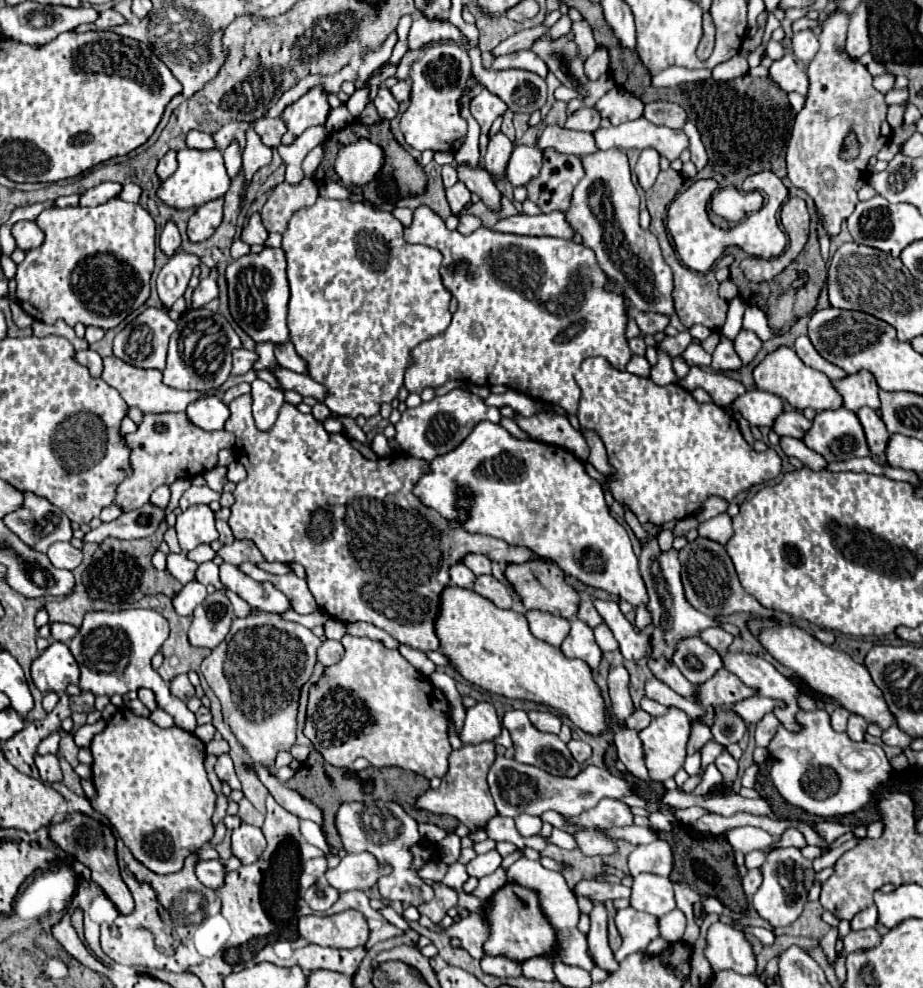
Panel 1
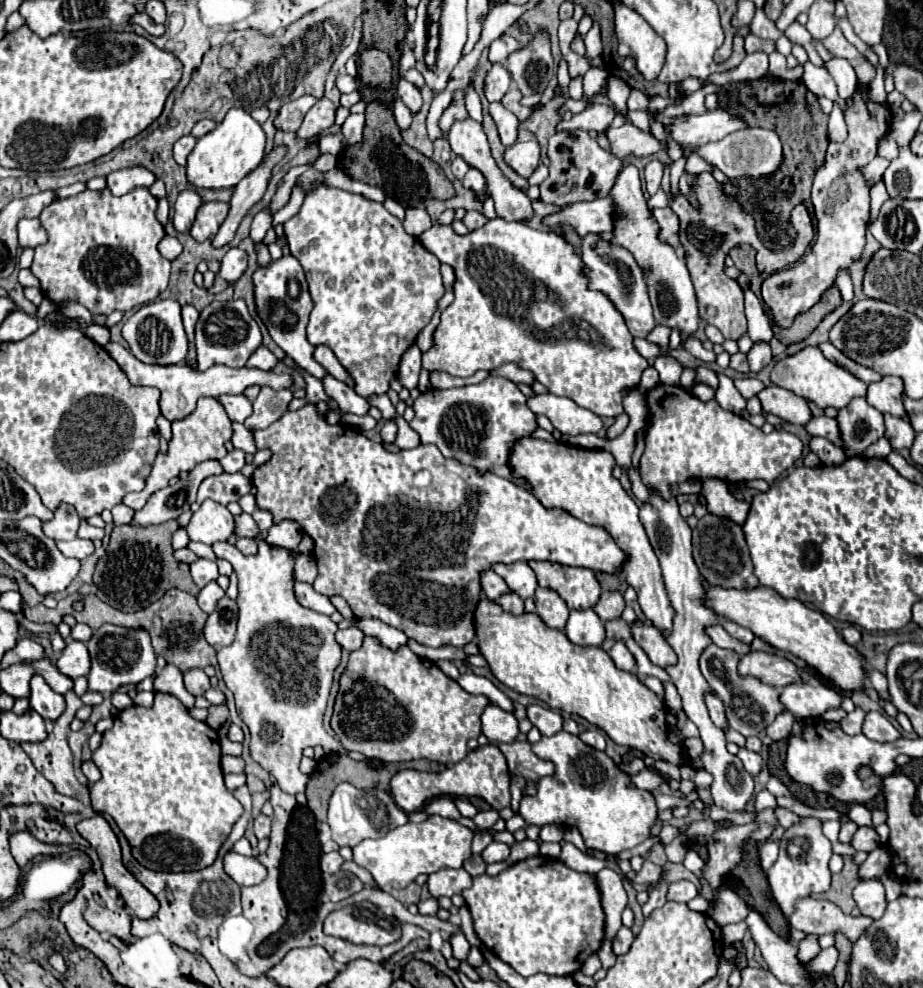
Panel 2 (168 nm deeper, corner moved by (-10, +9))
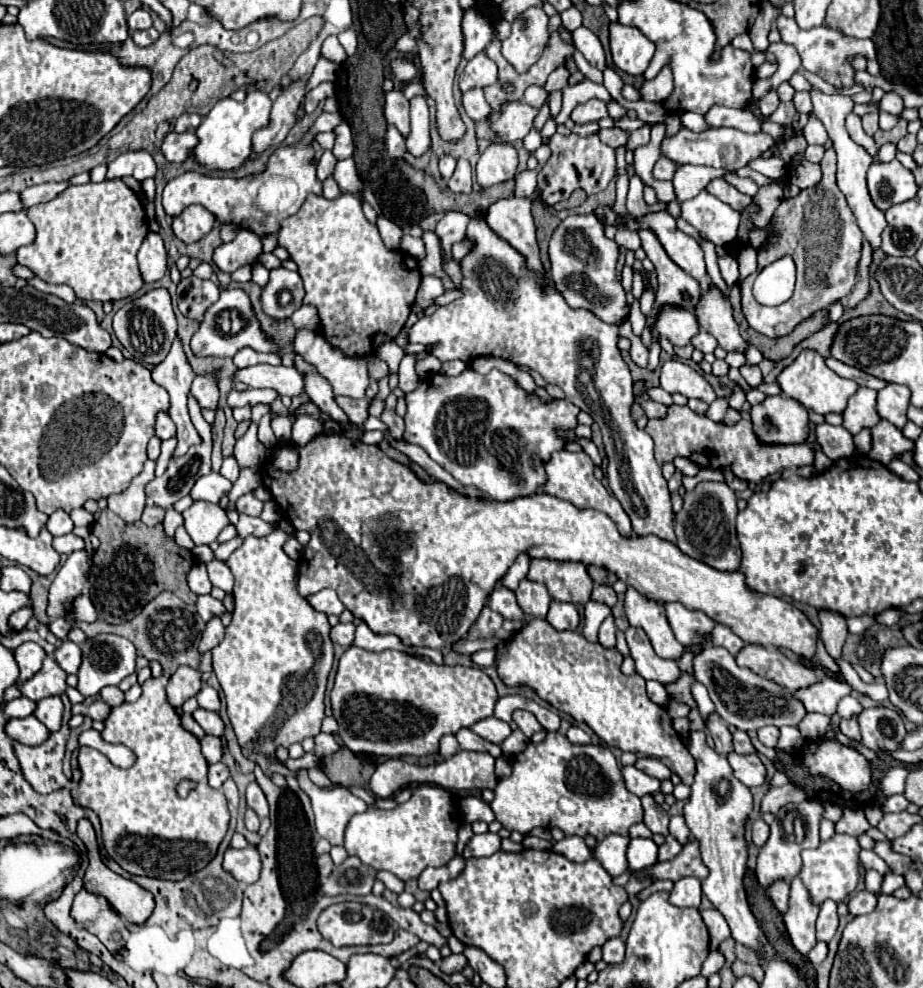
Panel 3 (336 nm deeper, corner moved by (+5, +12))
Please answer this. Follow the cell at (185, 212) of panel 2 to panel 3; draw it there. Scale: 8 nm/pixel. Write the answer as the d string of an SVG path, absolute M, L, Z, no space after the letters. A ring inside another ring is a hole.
M321 113L311 131L307 133L305 141L299 147L279 147L267 163L267 169L253 177L243 179L219 179L209 177L201 173L183 173L175 179L171 179L163 189L163 209L169 217L181 215L181 211L187 205L199 203L205 209L209 209L219 223L231 221L235 225L241 225L245 229L255 231L257 235L275 233L279 231L279 223L297 213L303 205L305 197L315 193L321 195L321 181L315 177L315 161L311 151L311 141L321 131L333 131L343 117L339 113Z

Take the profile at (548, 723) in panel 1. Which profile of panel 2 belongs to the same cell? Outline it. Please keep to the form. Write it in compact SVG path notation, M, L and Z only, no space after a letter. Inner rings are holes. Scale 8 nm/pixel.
M530 704L526 708L528 720L544 734L544 736L554 736L556 732L562 730L562 716L550 708L538 706L538 704Z

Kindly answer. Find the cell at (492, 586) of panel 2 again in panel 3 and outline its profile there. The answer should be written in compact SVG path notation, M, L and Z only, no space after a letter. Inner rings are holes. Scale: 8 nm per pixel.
M495 587L489 595L489 607L495 609L497 613L501 613L505 619L511 619L515 623L525 621L523 619L523 611L519 609L517 601L515 601L515 593L509 591L507 587Z

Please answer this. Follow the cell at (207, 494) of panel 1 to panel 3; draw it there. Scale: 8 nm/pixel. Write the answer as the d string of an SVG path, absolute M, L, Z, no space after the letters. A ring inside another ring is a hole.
M211 471L209 475L203 475L195 481L193 489L191 489L191 499L193 501L209 501L209 503L219 503L219 499L223 495L227 495L231 491L233 483L229 479L225 479L221 473Z

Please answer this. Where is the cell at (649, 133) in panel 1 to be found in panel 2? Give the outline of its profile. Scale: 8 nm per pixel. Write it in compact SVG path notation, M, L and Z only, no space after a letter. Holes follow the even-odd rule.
M724 108L706 112L702 116L666 118L660 114L654 118L660 120L662 124L668 124L672 130L672 138L676 138L676 142L684 142L684 146L688 146L688 150L692 150L692 146L700 146L700 142L720 140L734 130L748 128L744 118L734 116Z

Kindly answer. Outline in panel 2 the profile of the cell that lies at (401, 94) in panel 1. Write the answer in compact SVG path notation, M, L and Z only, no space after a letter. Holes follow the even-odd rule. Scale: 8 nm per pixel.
M400 80L396 90L398 90L398 98L408 106L410 114L416 116L416 114L420 112L420 108L422 108L422 96L420 96L420 90L418 90L414 84L406 82L406 80Z

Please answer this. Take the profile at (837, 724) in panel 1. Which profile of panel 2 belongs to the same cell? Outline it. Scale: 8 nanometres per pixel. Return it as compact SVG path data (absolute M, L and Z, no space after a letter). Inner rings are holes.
M856 708L856 710L854 710L854 712L850 712L846 718L842 718L842 720L840 720L840 722L842 722L842 730L844 730L846 734L850 734L850 736L860 734L860 732L862 732L864 716L866 716L866 712L864 712L864 710L860 710L860 708Z

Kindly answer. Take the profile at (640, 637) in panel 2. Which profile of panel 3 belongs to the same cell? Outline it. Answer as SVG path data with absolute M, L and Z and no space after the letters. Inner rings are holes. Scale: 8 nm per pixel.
M629 627L625 631L625 637L627 637L627 645L631 649L631 657L635 661L637 673L643 679L655 679L659 683L669 683L669 681L675 681L679 677L677 663L669 661L669 659L661 659L653 651L645 631Z

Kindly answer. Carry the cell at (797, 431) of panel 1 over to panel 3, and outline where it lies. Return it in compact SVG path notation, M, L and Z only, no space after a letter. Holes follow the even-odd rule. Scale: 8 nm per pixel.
M821 423L815 427L815 437L817 437L817 443L821 445L821 451L833 461L841 457L849 457L855 451L853 435L843 427Z

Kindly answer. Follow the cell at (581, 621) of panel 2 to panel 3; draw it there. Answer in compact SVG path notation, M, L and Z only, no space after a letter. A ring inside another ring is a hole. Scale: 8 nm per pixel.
M553 601L551 609L547 613L547 621L557 629L557 631L575 631L581 623L581 615L573 603L561 603Z

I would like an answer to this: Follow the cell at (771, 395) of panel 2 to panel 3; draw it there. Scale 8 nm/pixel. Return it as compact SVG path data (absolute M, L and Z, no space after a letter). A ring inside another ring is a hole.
M783 395L765 397L763 403L753 405L751 421L755 427L755 435L765 443L803 443L809 433L807 409L799 401L783 397Z

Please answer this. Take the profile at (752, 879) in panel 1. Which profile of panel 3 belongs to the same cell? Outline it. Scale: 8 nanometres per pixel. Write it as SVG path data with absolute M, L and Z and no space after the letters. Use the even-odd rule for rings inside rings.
M755 819L751 827L751 837L753 837L753 845L761 849L769 837L769 825L763 819Z

